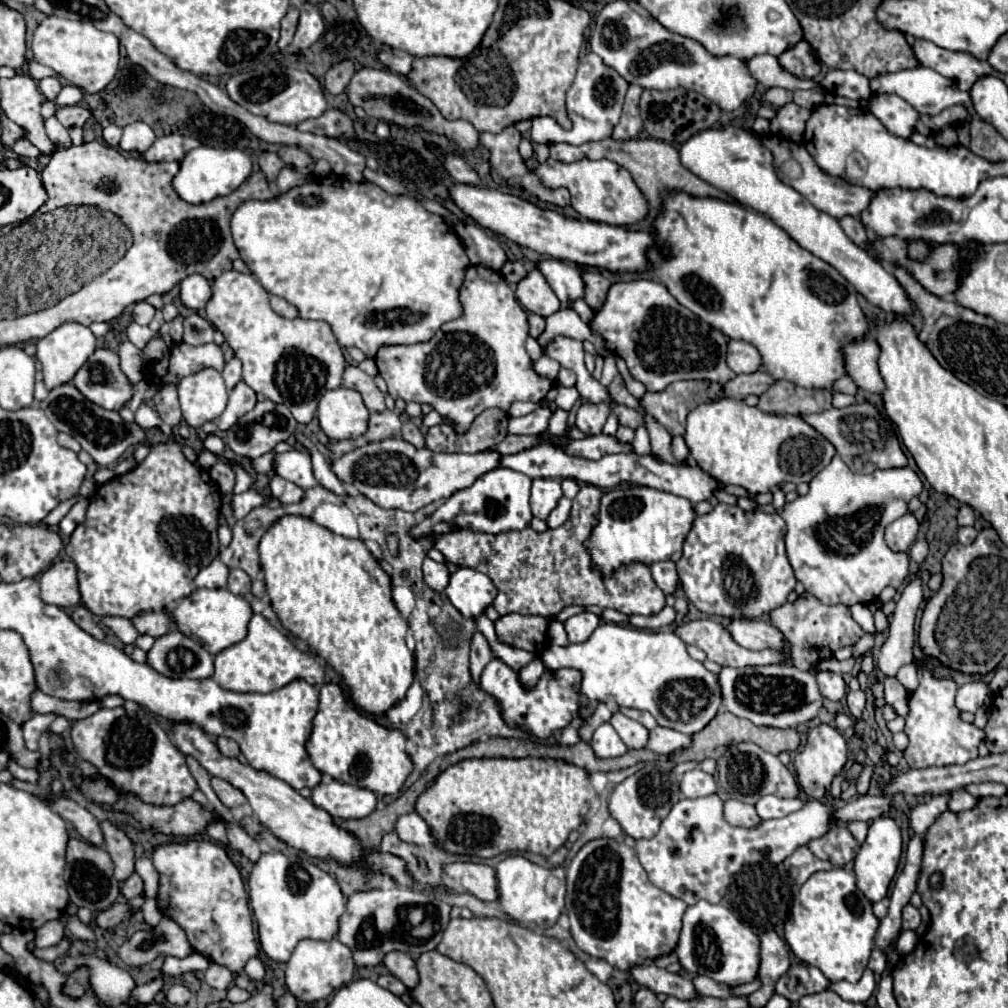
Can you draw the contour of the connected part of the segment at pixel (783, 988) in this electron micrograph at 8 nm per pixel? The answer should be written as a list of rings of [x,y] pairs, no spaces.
[[[791,964],[791,968],[775,982],[775,992],[785,996],[789,1002],[797,1004],[803,996],[823,992],[829,980],[821,974],[819,968],[807,964]]]

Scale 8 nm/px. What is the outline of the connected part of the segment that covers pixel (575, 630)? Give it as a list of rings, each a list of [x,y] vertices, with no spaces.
[[[583,612],[583,614],[577,614],[569,620],[563,622],[565,626],[565,632],[567,632],[567,638],[569,642],[585,642],[589,638],[589,634],[593,634],[593,630],[599,626],[601,618],[595,616],[593,612]]]

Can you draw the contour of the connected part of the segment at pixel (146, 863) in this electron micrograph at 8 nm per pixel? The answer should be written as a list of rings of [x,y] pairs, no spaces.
[[[137,858],[135,862],[135,872],[143,878],[145,882],[145,896],[147,898],[157,898],[157,882],[159,882],[159,874],[153,866],[153,862],[149,858]]]

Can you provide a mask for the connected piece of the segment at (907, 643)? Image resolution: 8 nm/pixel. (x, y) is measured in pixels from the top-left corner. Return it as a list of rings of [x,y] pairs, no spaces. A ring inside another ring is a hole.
[[[917,573],[913,580],[905,586],[897,608],[889,622],[889,638],[879,650],[877,668],[881,674],[895,676],[897,670],[905,664],[913,662],[913,638],[915,638],[915,614],[923,602],[923,588],[921,587],[921,573]]]

